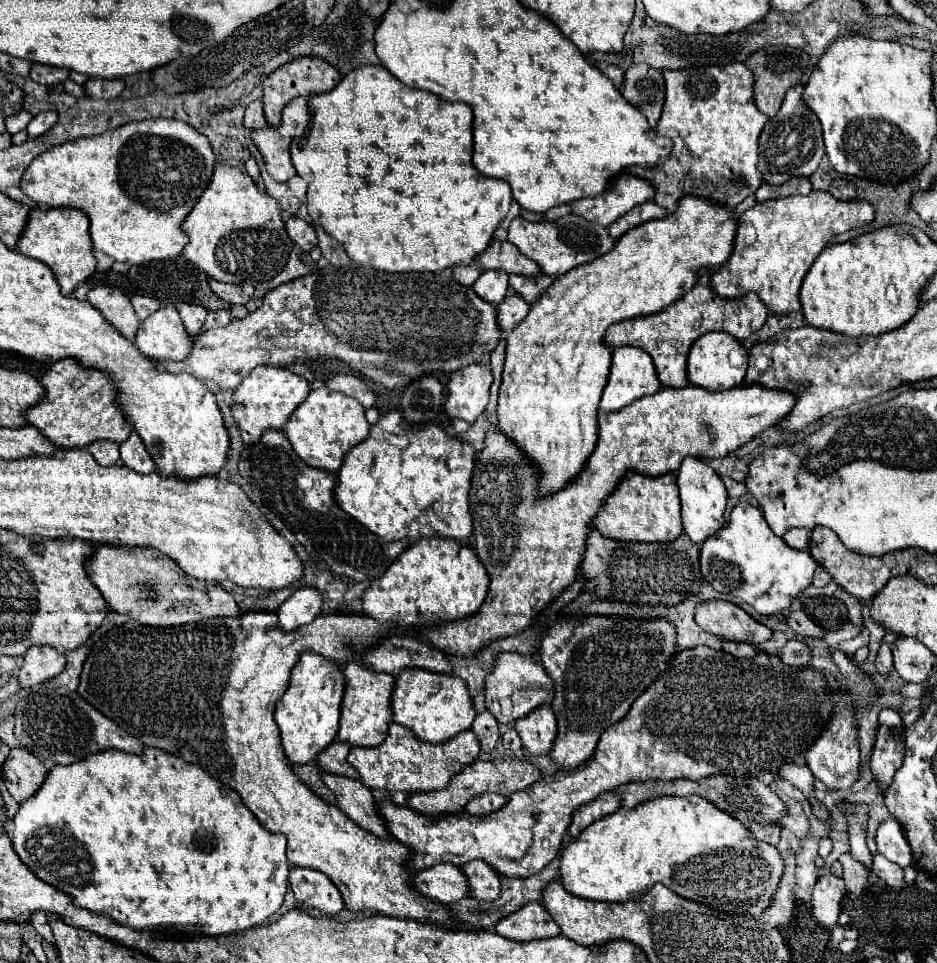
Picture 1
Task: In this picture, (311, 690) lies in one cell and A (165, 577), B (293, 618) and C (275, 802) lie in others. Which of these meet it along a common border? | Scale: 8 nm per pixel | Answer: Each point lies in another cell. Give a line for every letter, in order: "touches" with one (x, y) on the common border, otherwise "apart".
A: apart
B: apart
C: touches (285, 691)

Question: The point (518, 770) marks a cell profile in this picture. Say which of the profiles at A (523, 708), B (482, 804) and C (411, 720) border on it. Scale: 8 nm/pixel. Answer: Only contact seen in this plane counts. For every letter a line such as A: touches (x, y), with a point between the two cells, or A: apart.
A: apart
B: touches (483, 793)
C: apart

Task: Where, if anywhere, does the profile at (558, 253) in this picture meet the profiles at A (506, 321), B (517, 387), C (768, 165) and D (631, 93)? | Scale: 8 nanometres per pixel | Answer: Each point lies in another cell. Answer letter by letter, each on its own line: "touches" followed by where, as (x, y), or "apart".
A: apart
B: touches (586, 262)
C: apart
D: apart

